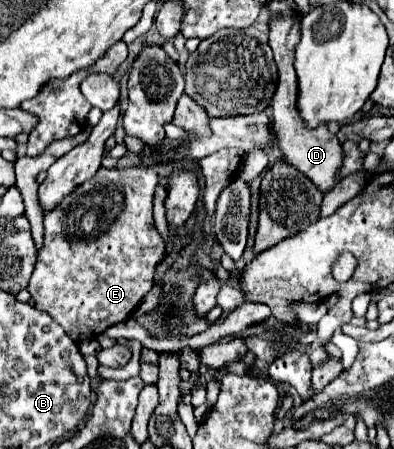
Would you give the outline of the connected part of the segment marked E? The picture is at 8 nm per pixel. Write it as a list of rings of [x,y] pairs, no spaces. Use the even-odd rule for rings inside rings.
[[[99,168],[89,182],[61,202],[61,208],[45,214],[45,246],[39,252],[27,290],[35,308],[47,312],[61,324],[65,334],[77,344],[87,338],[97,338],[107,328],[127,320],[153,288],[155,268],[163,262],[167,248],[153,222],[153,196],[157,184],[159,174],[153,168]]]

